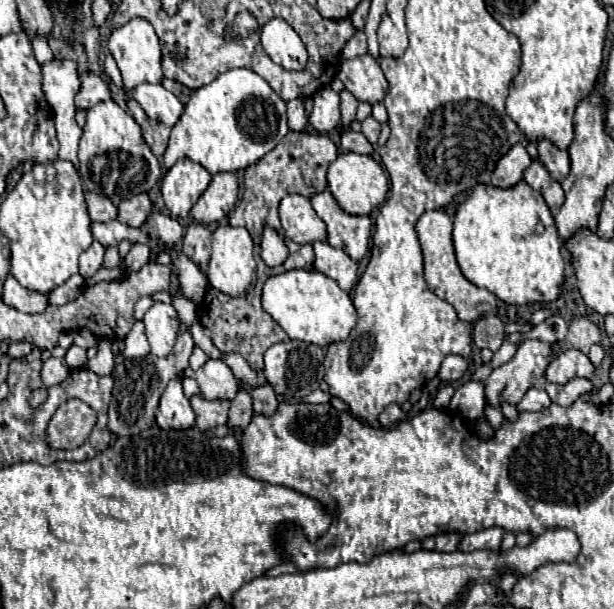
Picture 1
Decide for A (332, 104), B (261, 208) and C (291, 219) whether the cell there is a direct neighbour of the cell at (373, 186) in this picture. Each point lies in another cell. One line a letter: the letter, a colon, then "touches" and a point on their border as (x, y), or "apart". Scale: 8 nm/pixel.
A: apart
B: touches (327, 169)
C: apart

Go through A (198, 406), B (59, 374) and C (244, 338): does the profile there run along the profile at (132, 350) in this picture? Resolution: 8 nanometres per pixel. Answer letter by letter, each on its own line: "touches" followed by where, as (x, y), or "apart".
A: apart
B: apart
C: apart

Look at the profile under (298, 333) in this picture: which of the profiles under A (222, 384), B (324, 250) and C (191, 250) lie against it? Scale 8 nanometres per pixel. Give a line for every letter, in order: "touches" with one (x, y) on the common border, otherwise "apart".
A: apart
B: touches (332, 280)
C: apart

